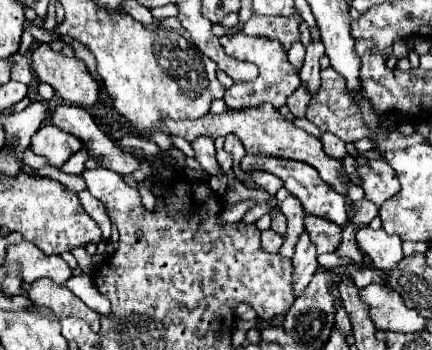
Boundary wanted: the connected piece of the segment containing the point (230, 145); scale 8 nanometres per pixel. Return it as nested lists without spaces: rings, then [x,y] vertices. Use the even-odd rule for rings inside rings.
[[[228,134],[228,136],[226,136],[226,144],[224,144],[224,148],[234,156],[234,170],[236,170],[236,174],[242,178],[244,174],[238,170],[238,162],[240,162],[240,158],[246,154],[246,152],[244,152],[242,142],[240,142],[234,134]]]

